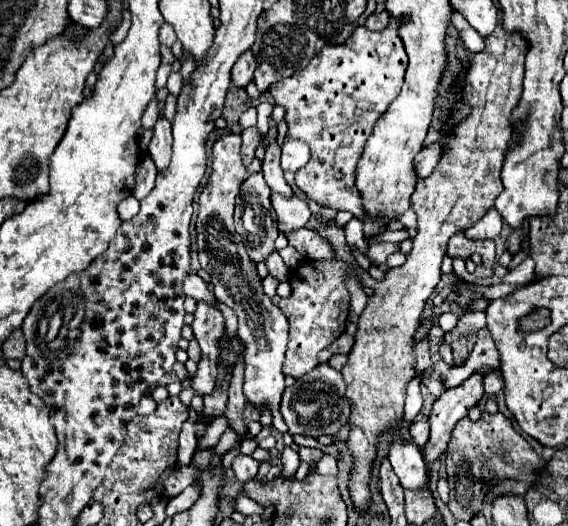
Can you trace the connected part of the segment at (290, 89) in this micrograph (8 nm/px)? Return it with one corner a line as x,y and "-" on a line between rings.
391,17
389,27
377,33
357,27
345,43
323,47
305,69
269,87
275,103
287,111
287,135
305,141
311,149
309,163
295,173
297,187
321,207
349,211
357,219
363,217
363,203
355,189
355,165
373,125
399,95
407,67
407,55
397,35
401,23

